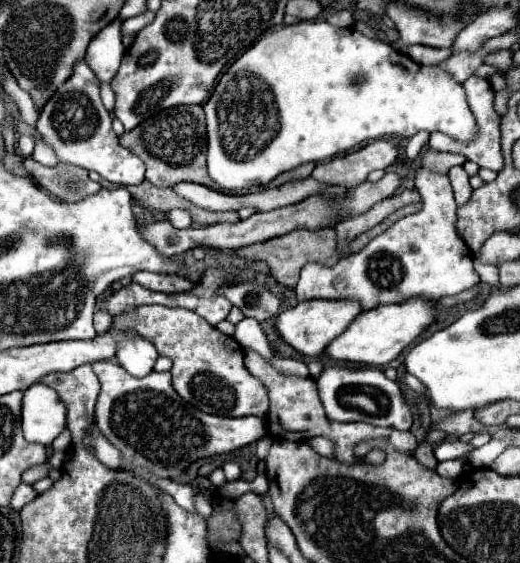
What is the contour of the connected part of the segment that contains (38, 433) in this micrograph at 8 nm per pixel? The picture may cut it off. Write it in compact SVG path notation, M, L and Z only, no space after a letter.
M33 384L23 392L21 428L27 442L49 446L65 428L65 404L53 388Z

